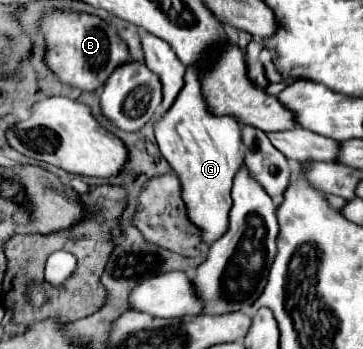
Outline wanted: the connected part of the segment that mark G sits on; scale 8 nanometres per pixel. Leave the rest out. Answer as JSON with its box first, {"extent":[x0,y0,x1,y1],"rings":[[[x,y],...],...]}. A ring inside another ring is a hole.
{"extent":[155,69,243,245],"rings":[[[187,69],[185,87],[173,107],[155,125],[157,145],[181,181],[181,197],[189,221],[199,229],[205,245],[215,243],[229,229],[231,187],[243,163],[241,127],[233,117],[215,117],[207,111],[197,71]]]}

